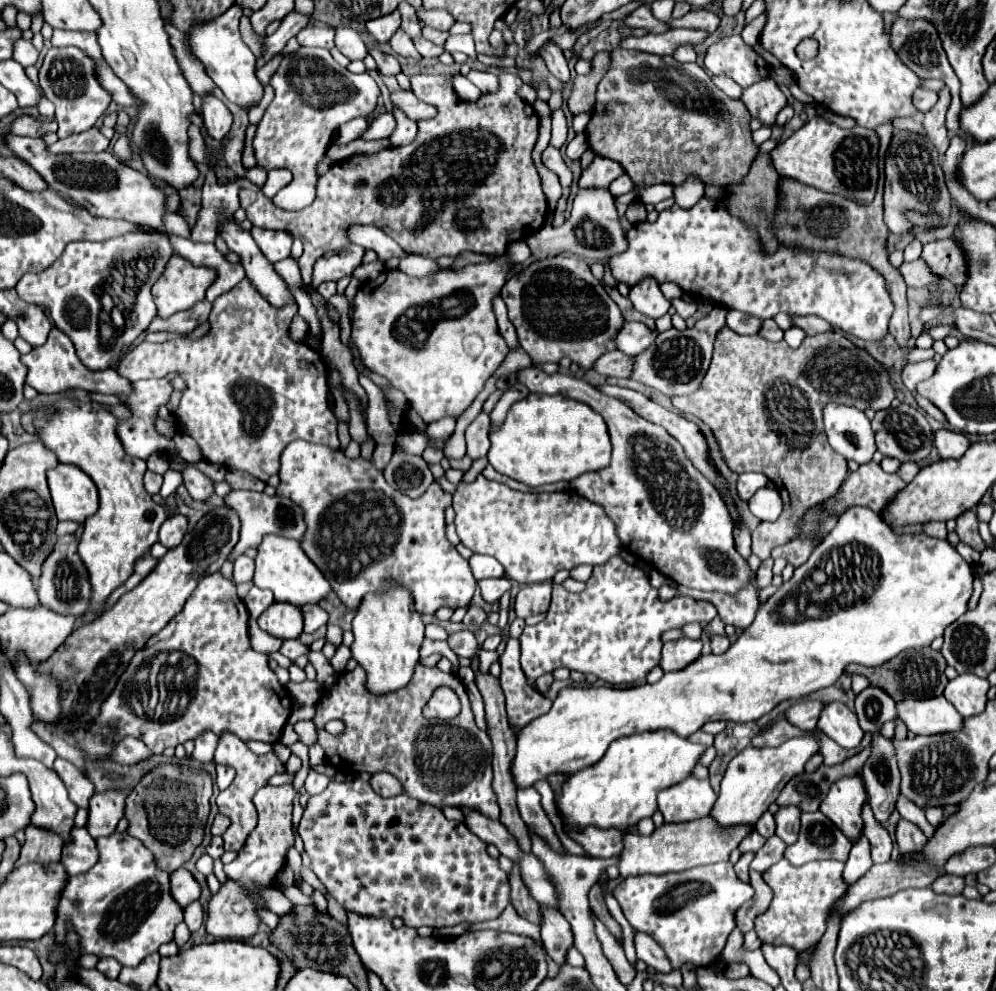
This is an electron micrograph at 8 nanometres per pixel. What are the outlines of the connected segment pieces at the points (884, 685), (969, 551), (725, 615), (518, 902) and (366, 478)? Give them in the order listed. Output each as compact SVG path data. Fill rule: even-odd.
M922 647L922 649L908 649L902 651L900 655L896 655L894 659L890 659L888 663L882 663L878 667L858 667L858 665L850 665L846 667L846 671L864 675L872 687L880 687L882 691L886 691L894 701L902 701L902 699L926 699L926 697L938 697L942 695L948 679L944 675L946 669L946 661L942 657L940 651L934 651L930 647Z
M960 542L956 546L956 550L964 558L964 560L970 564L976 564L980 559L980 552L974 550L963 542Z
M682 585L677 586L677 593L683 596L692 596L694 599L712 601L716 607L720 619L726 625L734 625L738 629L746 629L752 625L752 619L756 617L756 611L760 609L758 593L754 585L744 587L738 595L726 595L726 593L704 593L704 591L690 589Z
M512 867L510 871L510 885L512 885L512 905L518 911L518 915L522 915L524 919L532 921L532 923L540 923L540 911L538 911L538 903L532 899L532 895L528 895L528 889L524 887L524 881L520 881L520 867Z
M292 441L284 449L280 485L276 493L290 497L306 513L308 533L300 543L302 549L324 573L340 601L354 611L360 607L364 595L388 591L390 581L406 587L412 593L416 611L420 615L434 615L440 607L468 607L476 589L476 579L472 577L468 561L444 535L444 509L452 503L452 495L446 493L436 481L418 499L410 499L394 491L382 475L390 457L392 445L376 445L370 459L348 459L340 449L330 449L326 445L308 441Z

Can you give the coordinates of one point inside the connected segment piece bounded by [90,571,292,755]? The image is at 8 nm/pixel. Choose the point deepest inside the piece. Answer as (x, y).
(199, 674)

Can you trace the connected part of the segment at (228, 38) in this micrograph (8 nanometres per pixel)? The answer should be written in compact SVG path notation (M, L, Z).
M234 5L224 15L212 19L210 23L194 23L190 31L190 47L192 53L204 63L207 74L217 87L223 92L226 99L242 109L248 109L254 101L262 99L262 85L256 79L256 57L248 49L246 43L240 39L238 23L242 17L242 7Z

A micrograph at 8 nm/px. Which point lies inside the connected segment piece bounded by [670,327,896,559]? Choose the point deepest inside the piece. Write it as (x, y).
(763, 401)

